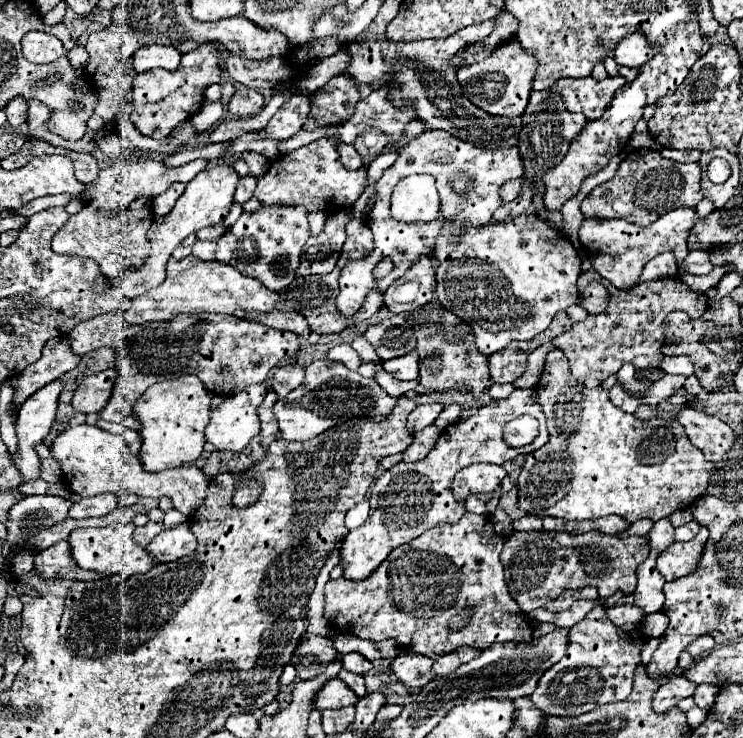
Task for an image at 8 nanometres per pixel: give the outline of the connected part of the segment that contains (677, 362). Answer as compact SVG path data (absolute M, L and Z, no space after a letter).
M664 356L660 368L668 374L682 374L682 376L690 376L694 372L694 366L686 356Z

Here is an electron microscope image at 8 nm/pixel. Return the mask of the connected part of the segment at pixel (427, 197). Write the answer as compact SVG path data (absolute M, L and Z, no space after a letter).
M415 174L399 181L390 198L390 214L400 222L430 222L440 216L440 198L430 175Z

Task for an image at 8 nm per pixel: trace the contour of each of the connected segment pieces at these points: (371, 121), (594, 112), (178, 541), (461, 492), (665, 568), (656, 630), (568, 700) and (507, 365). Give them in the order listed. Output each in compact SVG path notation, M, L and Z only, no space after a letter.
M380 86L368 98L360 100L356 104L356 110L352 118L344 124L336 126L336 138L346 144L354 144L356 136L368 128L380 128L388 136L392 136L392 144L402 138L404 126L414 120L414 108L394 108L394 104L388 100L388 92L392 86Z
M586 76L578 80L562 78L552 86L552 90L562 94L564 104L570 112L580 112L588 120L596 120L604 114L616 90L624 84L626 78L622 76L608 76L604 80L594 80L592 76Z
M184 522L178 528L162 530L148 546L146 552L158 562L174 562L190 556L196 550L196 536L190 530L190 524Z
M472 464L464 470L460 470L452 482L452 492L458 502L466 500L472 494L488 494L498 490L498 484L506 476L506 470L502 466L494 464Z
M700 528L696 538L688 540L688 542L670 544L658 556L656 568L662 572L662 576L666 580L676 580L676 578L680 578L684 574L694 572L694 568L698 568L698 564L700 564L706 540L708 540L708 530Z
M654 612L646 616L642 622L642 632L646 636L662 636L664 630L666 630L666 614L662 612Z
M598 604L578 626L570 628L566 656L542 674L530 700L542 712L554 716L580 716L602 704L626 700L632 692L634 668L640 664L642 646L644 636L638 626L614 626L606 618L606 608Z
M534 340L528 342L510 342L506 348L490 356L490 374L498 384L508 384L518 380L526 370L528 354L534 350Z

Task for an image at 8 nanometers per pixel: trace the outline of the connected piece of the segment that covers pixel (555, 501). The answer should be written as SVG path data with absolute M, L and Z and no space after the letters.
M552 350L546 356L546 366L536 388L542 412L548 420L550 440L526 456L518 476L518 506L526 514L534 514L538 518L554 516L562 520L592 520L616 514L628 522L636 522L640 518L656 522L670 516L674 510L690 508L696 498L704 496L712 464L704 460L696 446L686 442L684 428L676 420L644 422L622 412L610 402L608 392L600 386L588 390L578 384L568 370L566 356L558 350Z

